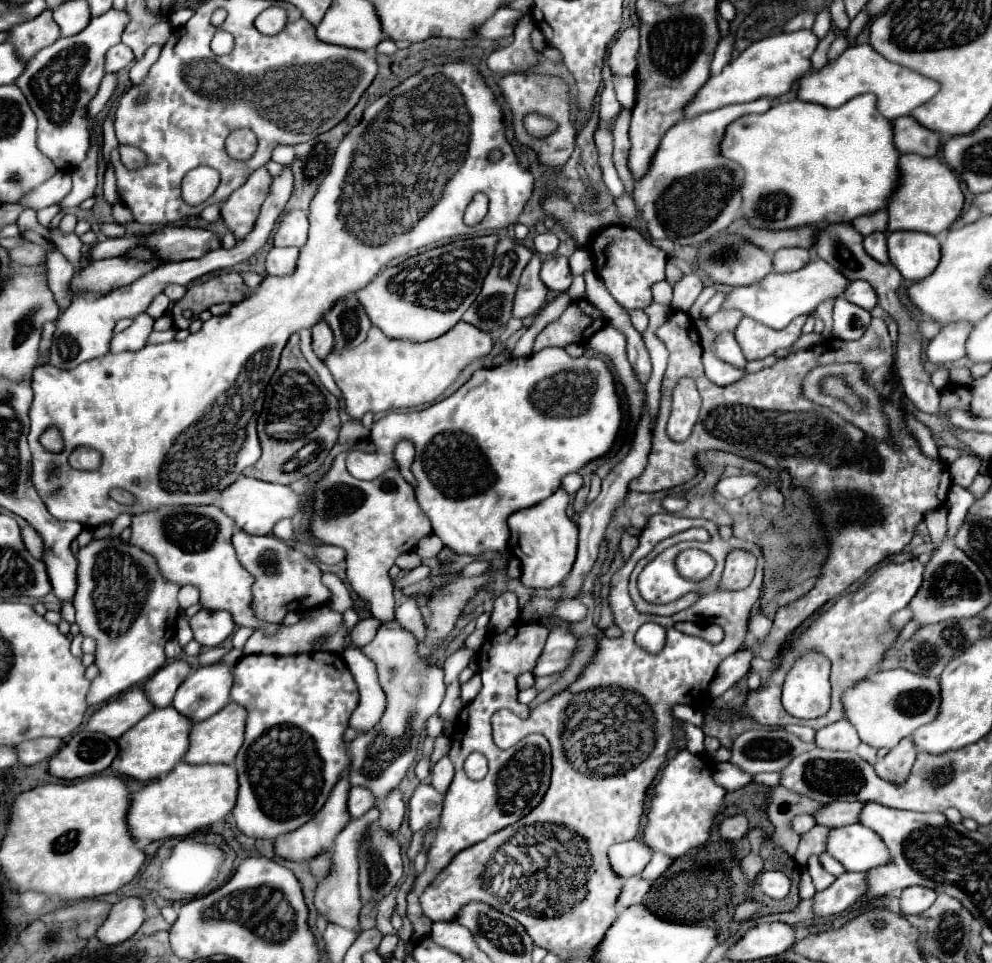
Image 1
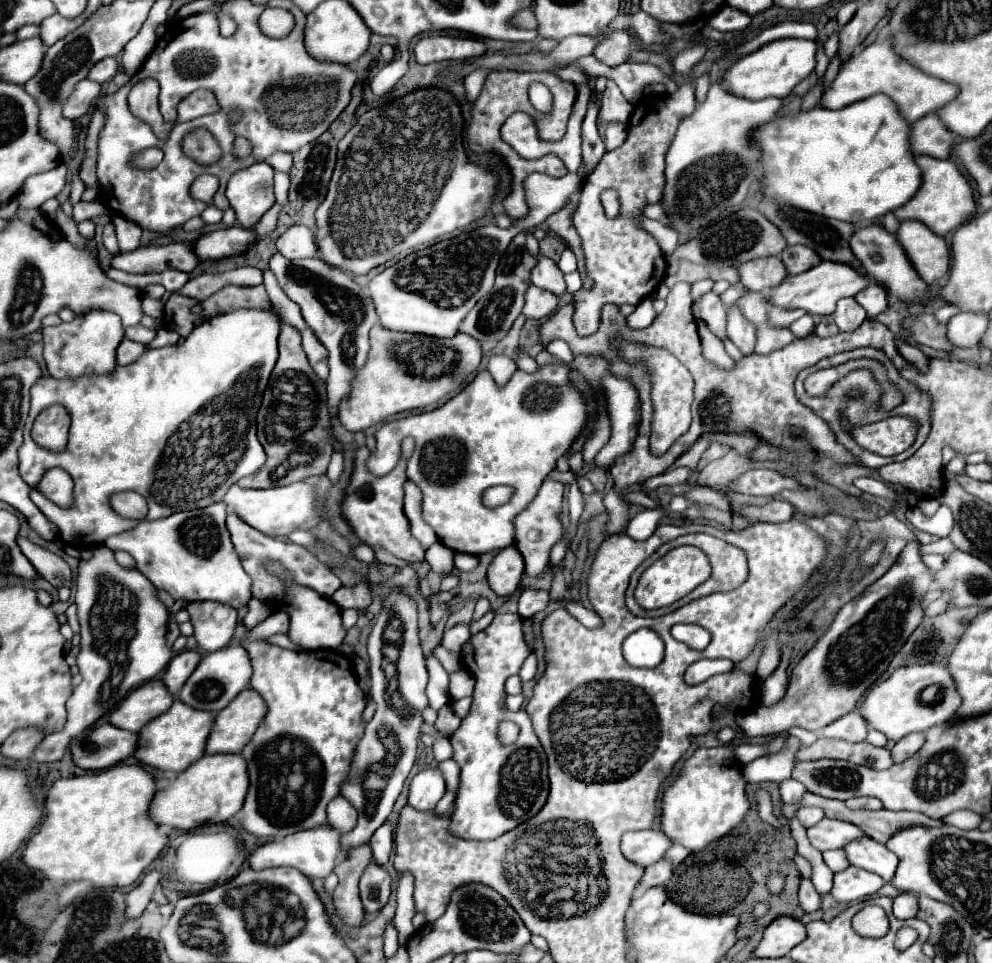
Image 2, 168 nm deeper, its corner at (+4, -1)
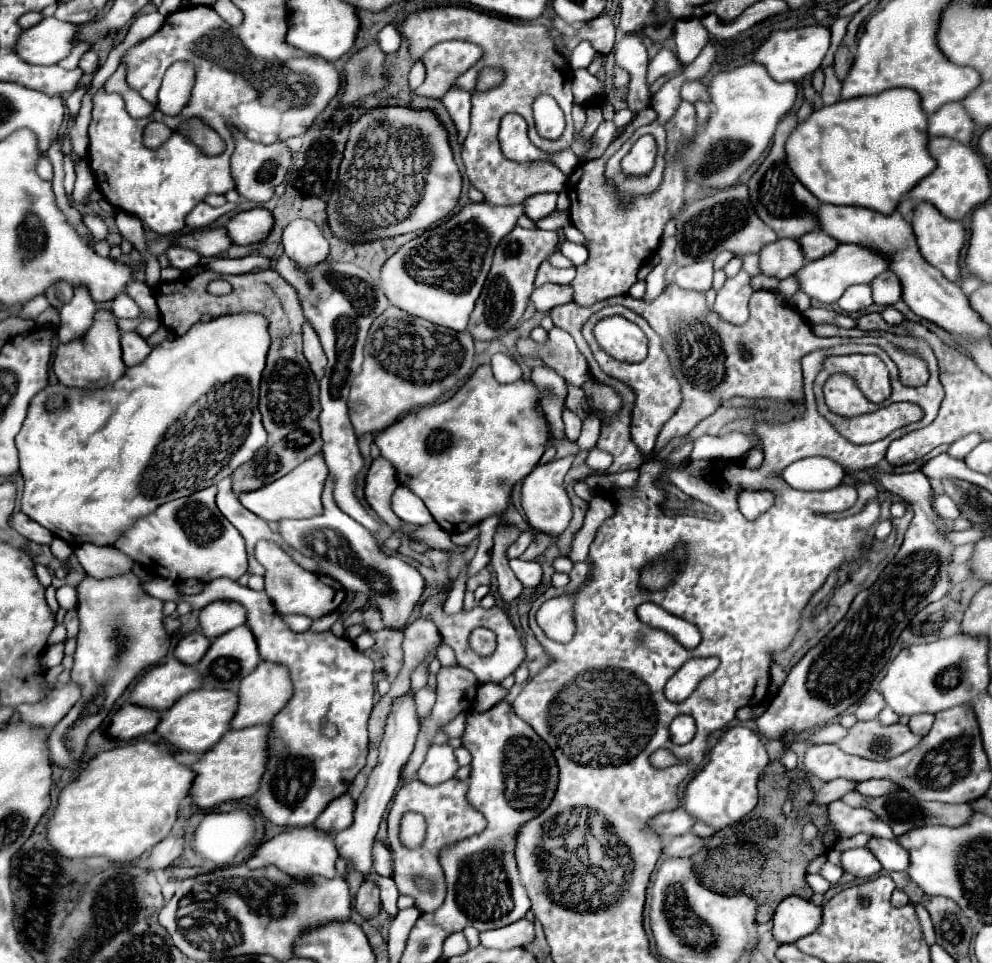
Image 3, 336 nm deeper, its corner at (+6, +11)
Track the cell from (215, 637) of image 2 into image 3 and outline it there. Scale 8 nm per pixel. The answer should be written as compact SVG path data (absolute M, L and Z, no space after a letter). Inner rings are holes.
M217 600L207 604L201 614L199 614L199 622L201 622L201 632L207 638L217 638L241 624L247 622L247 612L239 602L231 602L231 600Z

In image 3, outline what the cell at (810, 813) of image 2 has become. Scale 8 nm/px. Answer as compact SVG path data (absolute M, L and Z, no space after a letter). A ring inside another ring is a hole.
M837 778L837 780L831 780L831 782L827 782L825 786L821 786L821 788L815 792L815 794L817 794L815 800L817 800L819 804L831 804L831 802L839 800L843 794L855 792L857 784L859 784L859 782L849 780L849 778Z

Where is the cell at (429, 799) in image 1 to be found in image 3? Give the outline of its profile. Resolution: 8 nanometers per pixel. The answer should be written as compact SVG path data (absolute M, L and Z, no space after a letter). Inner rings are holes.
M433 744L427 752L427 758L423 762L423 766L417 772L417 778L423 780L425 784L441 784L449 778L455 776L459 764L455 760L453 748L449 744Z

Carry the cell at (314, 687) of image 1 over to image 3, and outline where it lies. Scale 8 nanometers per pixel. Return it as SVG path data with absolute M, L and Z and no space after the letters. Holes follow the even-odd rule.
M151 578L141 582L149 596L159 600L181 602L187 600L193 608L203 608L215 598L235 600L247 608L247 624L251 626L263 660L285 664L291 670L295 686L293 698L273 718L269 736L269 762L267 772L257 792L257 808L277 826L311 826L327 804L343 796L365 766L369 740L367 720L373 708L375 682L373 660L359 652L353 642L337 638L327 632L293 632L277 612L267 592L251 590L235 580L211 580L205 592L197 596L181 596L171 580Z

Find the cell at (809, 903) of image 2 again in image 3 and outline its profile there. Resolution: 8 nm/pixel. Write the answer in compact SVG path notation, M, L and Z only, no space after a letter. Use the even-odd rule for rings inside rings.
M809 874L807 876L807 884L811 886L813 892L827 892L831 888L831 884L823 876L819 876L819 874Z

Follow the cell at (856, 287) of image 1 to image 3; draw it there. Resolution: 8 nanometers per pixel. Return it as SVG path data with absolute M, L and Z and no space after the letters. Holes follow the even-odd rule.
M887 270L887 272L883 272L883 276L875 278L871 282L871 288L873 288L875 304L893 306L895 302L901 300L901 282L895 276L895 272L891 272L891 270Z

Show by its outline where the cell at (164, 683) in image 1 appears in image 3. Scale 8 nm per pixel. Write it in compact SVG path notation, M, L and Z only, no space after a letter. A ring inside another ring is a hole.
M191 632L179 640L179 644L175 648L175 658L185 664L197 664L209 650L209 644L211 644L211 640L205 634Z

